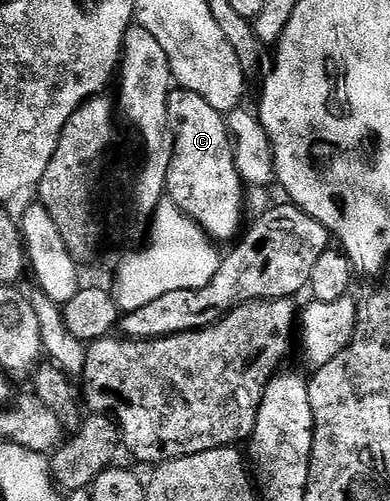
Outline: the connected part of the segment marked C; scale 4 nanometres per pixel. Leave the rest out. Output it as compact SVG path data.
M180 87L172 91L167 113L171 131L175 134L175 149L167 171L166 195L212 241L234 241L244 227L245 185L239 176L235 143L231 140L224 113L213 110L213 106L209 106L201 94L193 94Z

